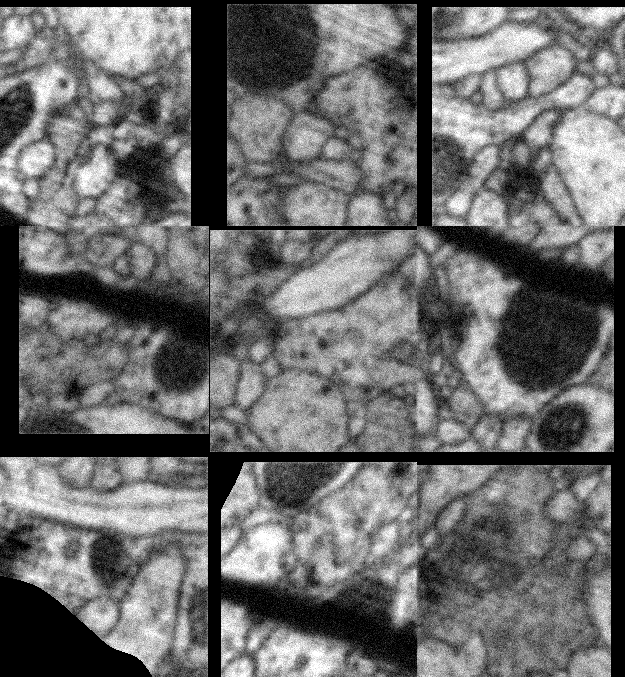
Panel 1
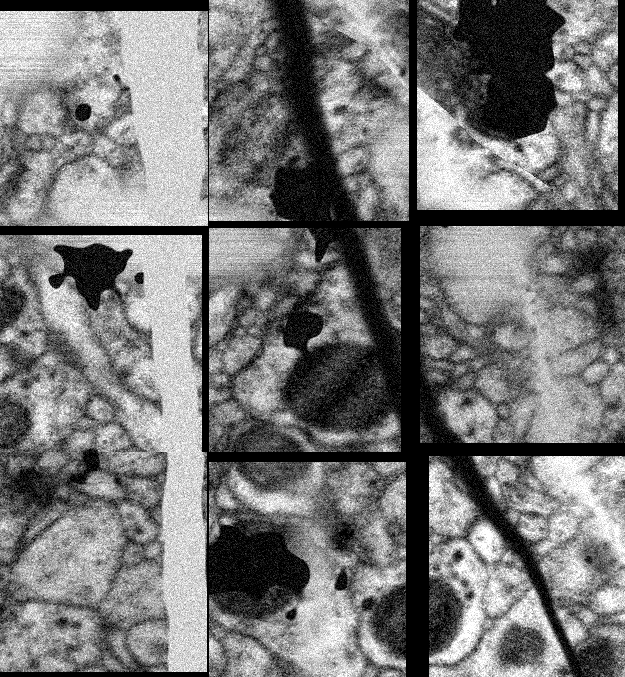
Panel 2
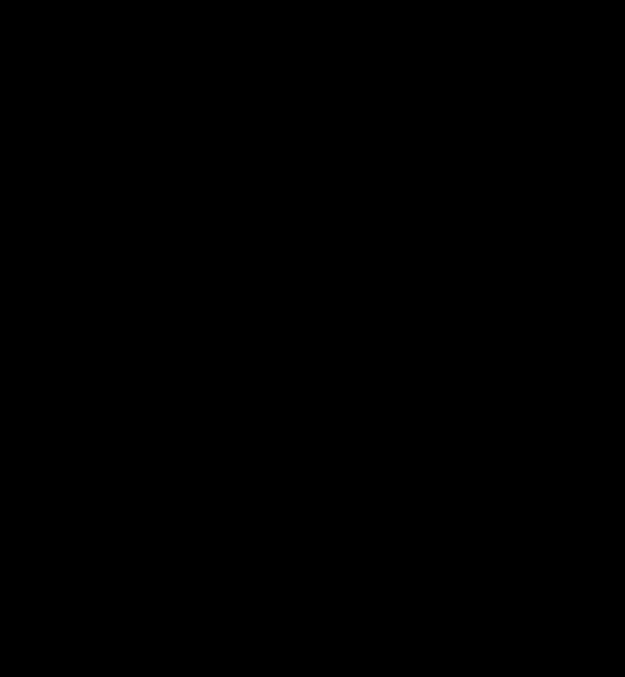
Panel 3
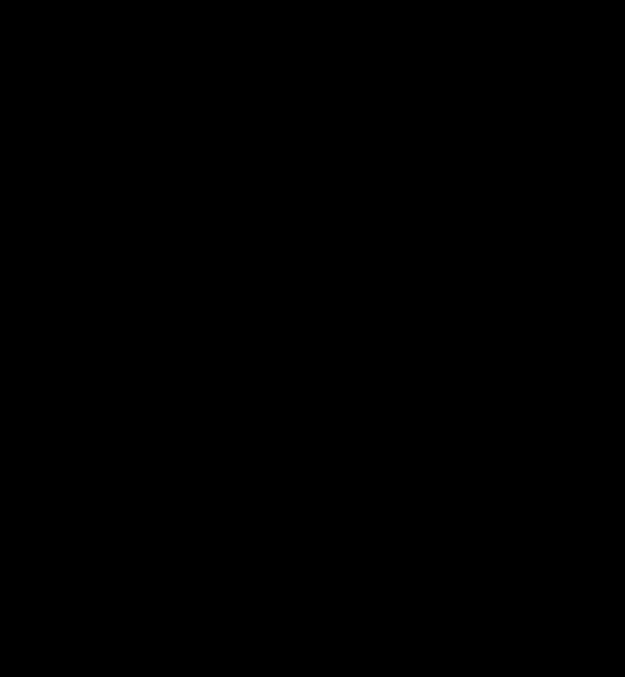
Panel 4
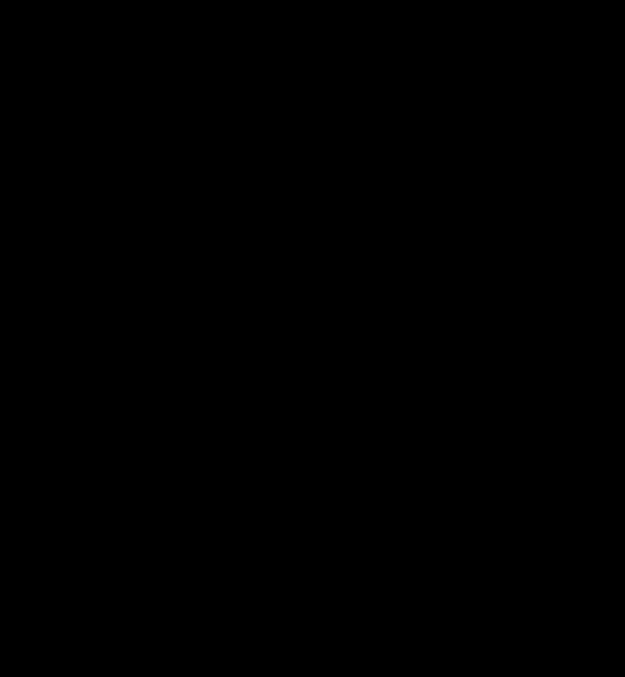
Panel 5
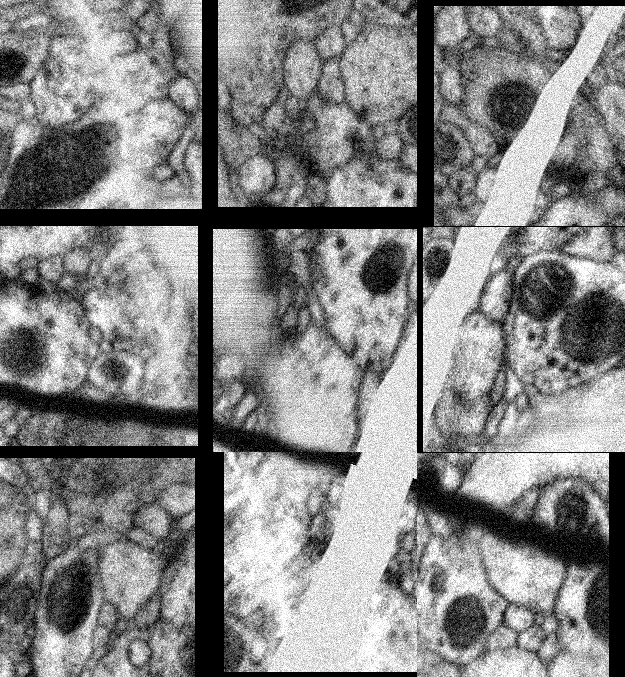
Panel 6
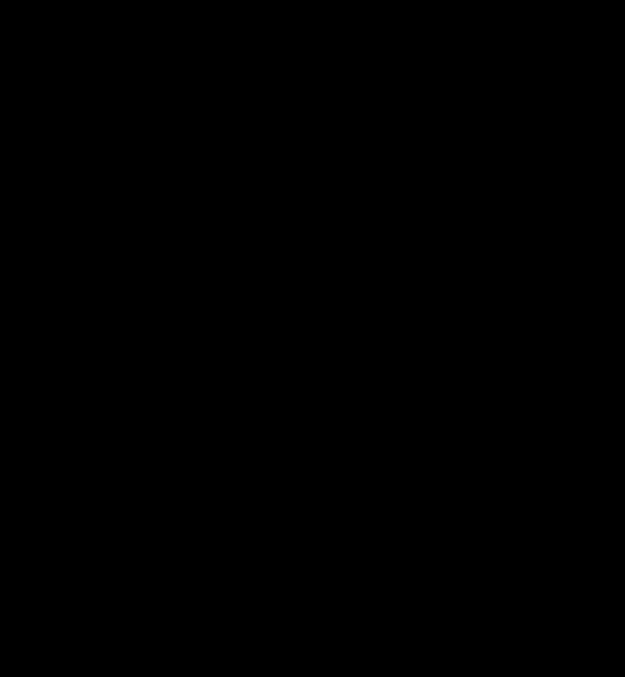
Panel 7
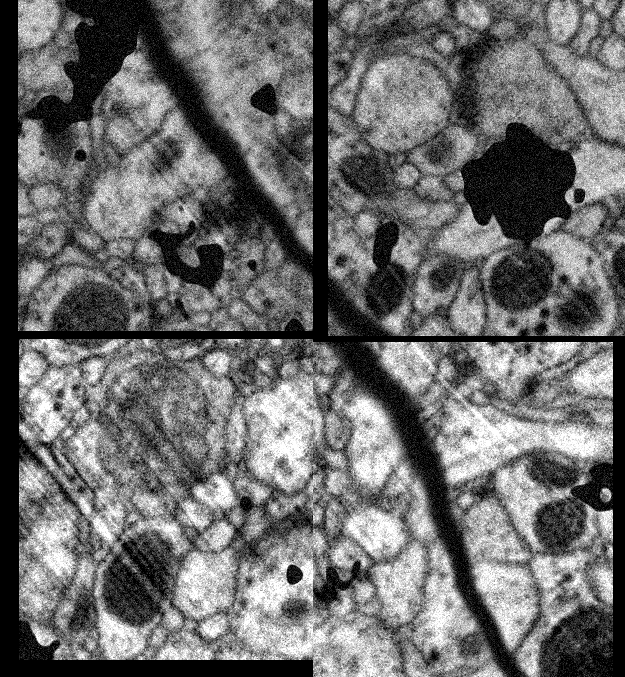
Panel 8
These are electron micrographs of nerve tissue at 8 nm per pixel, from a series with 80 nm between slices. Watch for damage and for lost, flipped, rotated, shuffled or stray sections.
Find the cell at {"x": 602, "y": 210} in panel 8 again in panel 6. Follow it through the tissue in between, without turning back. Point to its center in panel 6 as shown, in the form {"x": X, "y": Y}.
{"x": 595, "y": 242}

